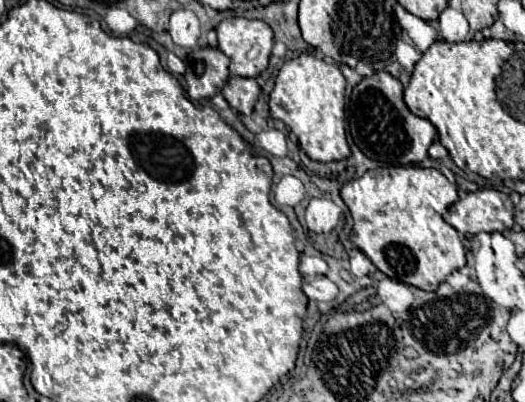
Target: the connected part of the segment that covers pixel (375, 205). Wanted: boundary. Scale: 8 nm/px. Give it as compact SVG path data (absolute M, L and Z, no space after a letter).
M414 164L364 172L360 178L350 180L340 188L340 196L350 208L354 220L350 242L358 246L388 278L436 292L450 272L460 270L466 264L462 236L430 208L430 198L442 198L446 200L442 204L452 204L452 188L456 186L438 170Z

